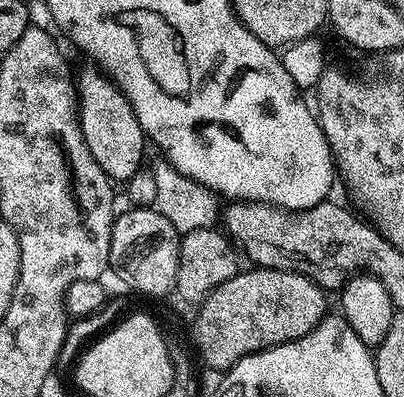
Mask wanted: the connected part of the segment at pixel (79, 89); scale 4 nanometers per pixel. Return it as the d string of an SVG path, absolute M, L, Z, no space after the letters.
M88 65L80 76L75 76L74 94L78 100L78 122L82 137L86 141L86 149L90 149L94 161L98 161L109 180L130 180L146 163L146 136L130 101L103 70L92 65Z

